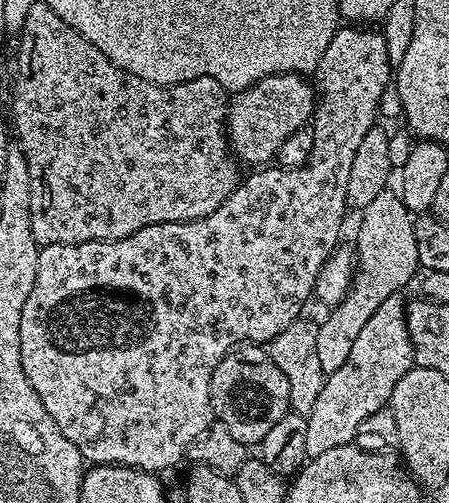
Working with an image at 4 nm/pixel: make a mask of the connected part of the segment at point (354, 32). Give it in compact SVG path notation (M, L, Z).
M349 23L344 27L338 28L336 35L331 39L331 43L327 43L327 51L323 51L323 59L319 59L315 74L316 101L311 121L311 128L315 135L315 147L311 147L311 155L307 159L307 163L303 163L303 167L298 169L258 168L256 171L250 172L253 174L246 181L244 178L238 184L237 190L215 212L194 221L176 221L175 223L159 223L151 227L143 227L143 231L135 231L135 235L127 235L118 241L88 241L78 245L40 246L41 254L39 255L39 267L35 271L35 287L31 287L31 295L27 295L27 303L23 303L23 319L19 319L19 355L23 363L23 375L27 375L27 383L31 383L31 387L35 387L35 395L39 395L43 407L47 407L47 415L51 415L51 419L55 419L55 427L59 427L59 431L63 431L63 435L67 435L67 439L71 439L71 443L75 443L75 447L86 462L93 465L126 465L132 469L143 469L145 472L154 475L160 474L162 472L160 469L169 469L172 465L179 464L181 457L183 461L183 458L188 454L191 443L195 443L195 439L199 439L199 435L203 435L203 431L207 431L210 425L214 424L215 418L211 407L211 375L215 371L217 364L228 353L246 343L268 343L273 341L275 335L279 335L279 331L287 331L287 327L291 327L291 323L302 316L301 308L308 303L309 297L311 301L314 296L319 271L325 266L325 260L332 255L334 249L338 248L340 242L337 240L341 237L341 224L345 221L345 213L347 214L345 203L347 199L347 178L351 176L351 162L355 159L355 150L359 147L359 142L362 141L363 135L367 135L367 131L371 131L378 124L381 100L385 94L385 88L391 84L391 66L387 55L385 34L378 30L376 33L373 29L376 28L358 27L356 24Z

